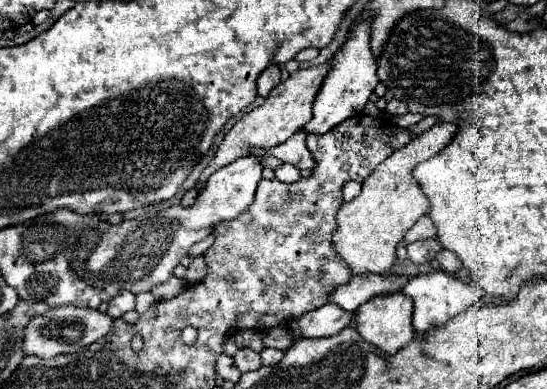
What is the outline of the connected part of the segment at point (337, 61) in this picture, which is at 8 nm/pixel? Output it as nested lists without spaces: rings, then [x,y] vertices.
[[[360,20],[354,30],[350,32],[344,46],[334,54],[332,58],[332,70],[328,72],[318,98],[314,102],[314,116],[312,120],[302,128],[306,134],[326,134],[336,124],[344,122],[352,114],[360,114],[374,92],[376,84],[380,82],[376,78],[376,60],[374,54],[370,54],[370,20]]]

